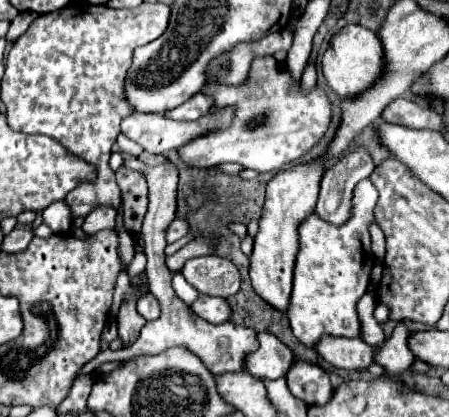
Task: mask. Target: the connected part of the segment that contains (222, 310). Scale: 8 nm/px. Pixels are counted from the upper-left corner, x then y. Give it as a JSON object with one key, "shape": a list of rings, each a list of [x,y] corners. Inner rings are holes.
{"shape":[[[200,295],[190,305],[190,309],[208,323],[224,323],[230,317],[230,305],[226,303],[226,299],[218,299],[210,295]]]}

